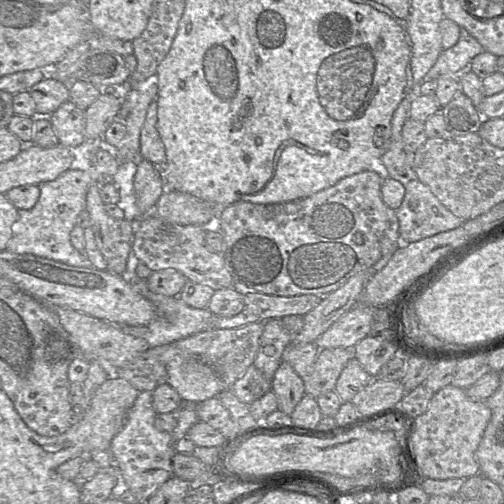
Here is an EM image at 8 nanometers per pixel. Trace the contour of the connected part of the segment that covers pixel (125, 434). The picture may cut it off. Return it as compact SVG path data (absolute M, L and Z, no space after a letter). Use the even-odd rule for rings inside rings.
M152 391L139 392L127 413L123 427L113 437L110 445L110 454L118 470L118 484L126 485L138 499L137 503L147 502L150 496L173 476L175 441L172 433L158 430L154 426L156 415L152 405Z

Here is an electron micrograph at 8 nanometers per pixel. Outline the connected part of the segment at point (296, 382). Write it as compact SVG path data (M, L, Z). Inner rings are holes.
M282 361L272 379L272 389L278 399L278 409L290 417L305 395L304 381L293 367Z

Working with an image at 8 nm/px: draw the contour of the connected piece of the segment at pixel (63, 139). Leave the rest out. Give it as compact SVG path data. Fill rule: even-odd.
M68 100L49 119L60 144L68 148L85 144L85 110Z

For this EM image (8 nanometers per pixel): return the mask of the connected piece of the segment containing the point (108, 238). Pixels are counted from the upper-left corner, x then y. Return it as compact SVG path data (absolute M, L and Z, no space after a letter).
M97 182L90 184L86 196L86 209L90 215L91 227L94 231L97 247L107 262L107 271L121 276L126 269L128 256L132 250L138 219L128 221L124 218L115 219L109 216L105 210L104 203L99 194L99 189L102 185L103 184Z

